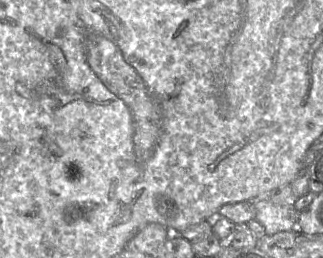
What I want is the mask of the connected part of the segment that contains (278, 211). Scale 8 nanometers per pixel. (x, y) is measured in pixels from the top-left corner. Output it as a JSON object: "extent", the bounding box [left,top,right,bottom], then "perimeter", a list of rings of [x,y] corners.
{"extent":[247,198,297,235],"perimeter":[[[259,198],[257,200],[247,200],[247,201],[253,201],[255,206],[255,220],[257,220],[265,229],[266,235],[274,235],[281,231],[292,231],[297,229],[297,212],[294,209],[294,206],[280,206],[276,205],[273,202],[271,202],[268,198]]]}

